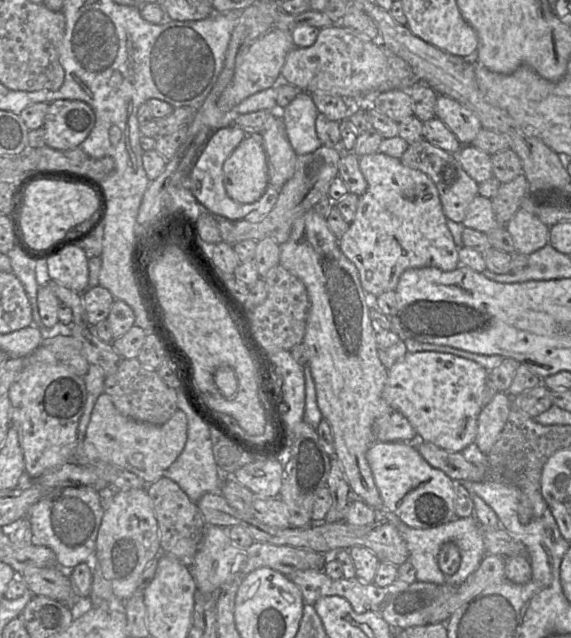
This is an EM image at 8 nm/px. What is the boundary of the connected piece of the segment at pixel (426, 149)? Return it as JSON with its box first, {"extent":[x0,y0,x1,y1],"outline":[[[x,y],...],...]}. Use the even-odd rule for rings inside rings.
{"extent":[400,139,479,223],"outline":[[[422,139],[409,145],[400,160],[403,165],[421,171],[430,178],[438,190],[446,218],[453,222],[462,223],[469,204],[478,195],[479,184],[463,170],[456,154],[433,146]]]}

